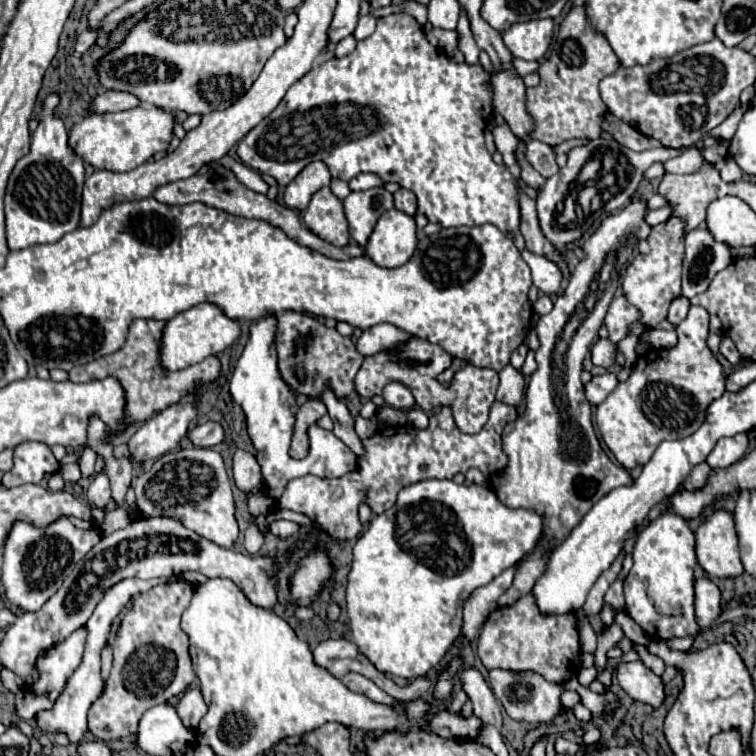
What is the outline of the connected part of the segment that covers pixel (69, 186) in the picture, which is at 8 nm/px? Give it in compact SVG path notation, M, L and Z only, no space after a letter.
M49 94L39 112L39 126L31 136L31 152L13 168L5 194L5 222L9 250L23 250L33 244L49 244L79 226L81 188L85 180L83 160L67 146L67 130L55 116L59 94Z

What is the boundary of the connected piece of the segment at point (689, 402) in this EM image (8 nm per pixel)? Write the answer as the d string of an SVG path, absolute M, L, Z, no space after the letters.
M691 306L687 318L676 327L678 342L671 350L651 350L641 354L631 376L599 404L595 420L605 444L627 470L643 466L663 440L677 440L693 434L705 414L705 406L725 392L725 376L705 344L709 314L701 306Z

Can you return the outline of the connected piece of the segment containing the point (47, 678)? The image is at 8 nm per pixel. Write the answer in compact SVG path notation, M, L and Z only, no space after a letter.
M75 630L65 642L57 644L53 650L45 652L37 660L39 682L33 686L35 694L47 694L54 702L63 691L73 671L81 664L83 650L87 642L87 630Z

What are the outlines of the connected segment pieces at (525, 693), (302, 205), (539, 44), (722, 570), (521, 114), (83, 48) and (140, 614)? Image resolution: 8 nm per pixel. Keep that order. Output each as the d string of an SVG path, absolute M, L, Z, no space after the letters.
M491 670L489 672L489 686L493 688L495 698L501 702L501 706L505 708L505 712L513 718L513 720L525 720L531 724L539 724L539 722L553 722L559 712L561 712L561 694L563 694L563 684L553 684L547 682L541 674L537 672L527 672L527 682L521 680L521 676L517 672L509 672L509 670Z
M311 162L305 170L285 188L285 204L289 208L305 212L309 206L311 196L321 190L323 186L331 184L331 174L323 162Z
M551 18L515 22L503 32L503 42L513 58L541 60L553 40L553 29L554 21Z
M715 510L695 532L697 562L715 578L735 578L743 574L743 564L737 552L737 534L733 516L725 510Z
M511 66L507 70L493 70L493 106L505 118L513 134L525 144L531 142L535 120L527 110L527 90L523 78Z
M83 30L77 38L77 44L75 44L75 51L83 54L93 46L93 40L97 38L97 32L95 30Z
M167 582L139 594L121 620L113 642L113 668L103 694L89 708L89 730L97 740L127 738L137 732L141 716L169 698L185 692L195 680L189 656L189 636L181 628L181 614L195 594L195 584Z

